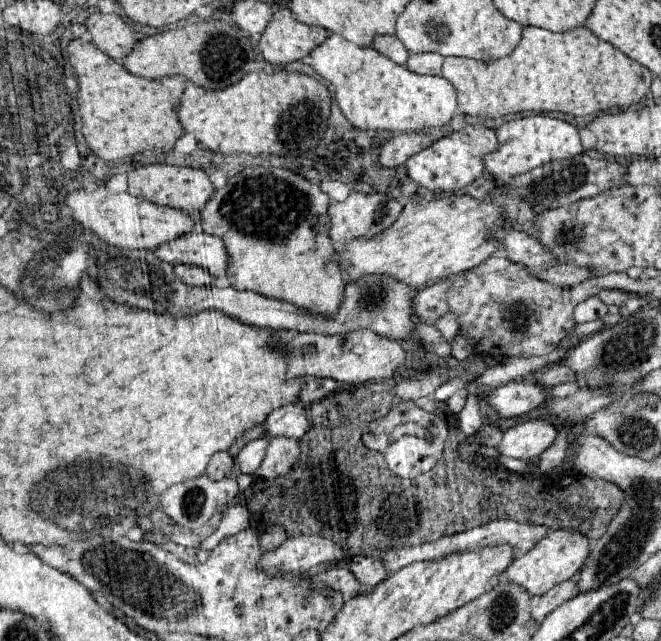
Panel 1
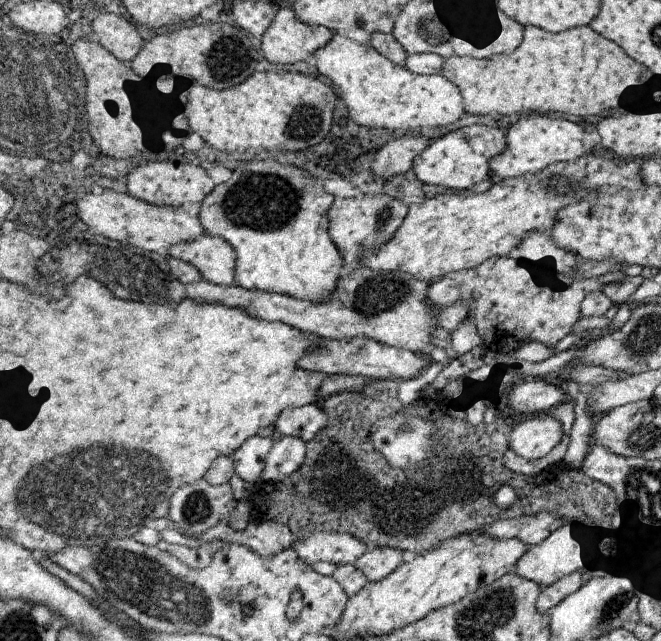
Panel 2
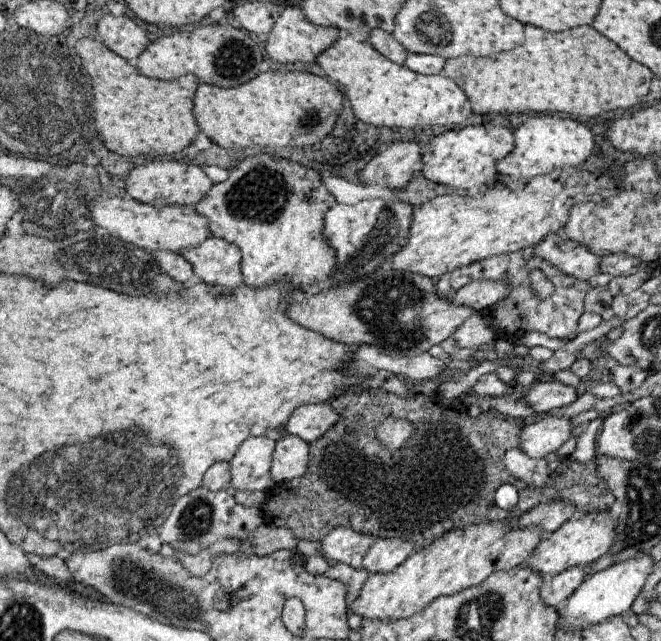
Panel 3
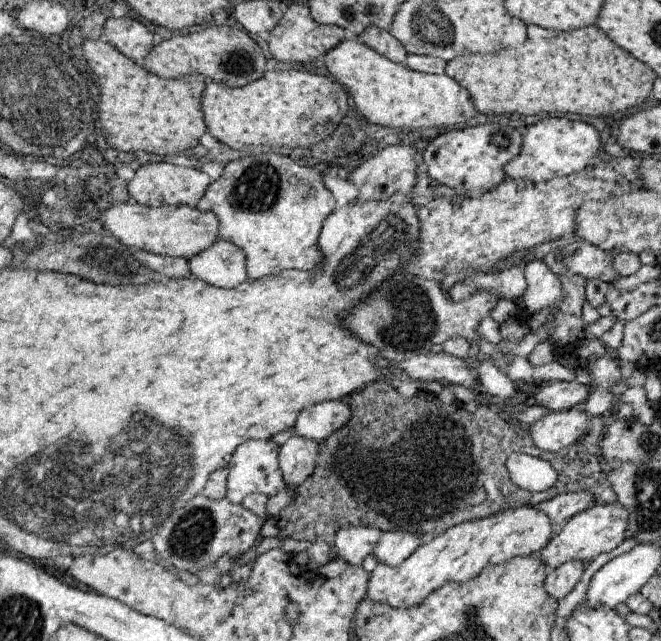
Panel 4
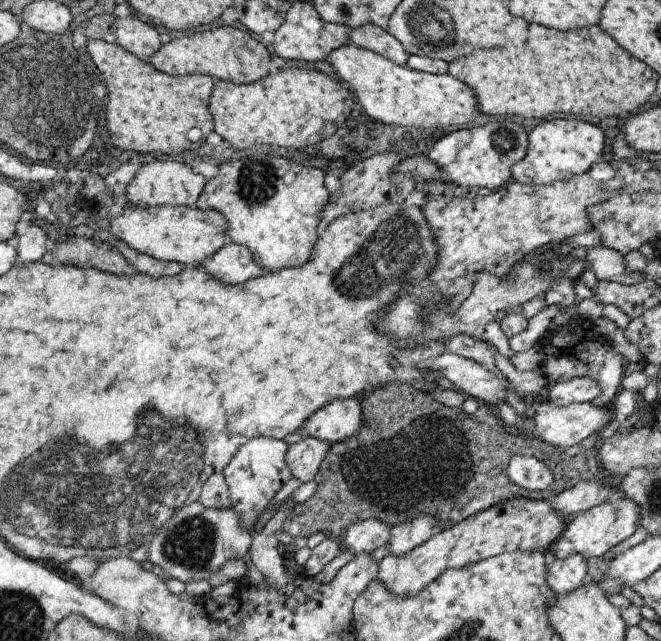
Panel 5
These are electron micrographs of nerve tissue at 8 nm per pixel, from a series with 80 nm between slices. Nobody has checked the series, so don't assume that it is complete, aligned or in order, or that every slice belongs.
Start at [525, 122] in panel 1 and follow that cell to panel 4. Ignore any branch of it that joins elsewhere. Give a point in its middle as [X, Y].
[554, 147]

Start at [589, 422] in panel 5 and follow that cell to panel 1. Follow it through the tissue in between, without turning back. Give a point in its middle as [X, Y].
[532, 438]

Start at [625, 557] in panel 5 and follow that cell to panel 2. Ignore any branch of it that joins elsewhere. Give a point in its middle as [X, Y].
[605, 602]

